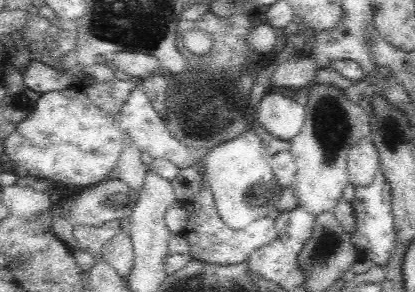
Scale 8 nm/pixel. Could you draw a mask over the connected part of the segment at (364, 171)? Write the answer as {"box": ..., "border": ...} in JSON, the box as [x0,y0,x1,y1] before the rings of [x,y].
{"box":[347,136,381,186],"border":[[[369,136],[362,138],[355,146],[350,150],[350,153],[347,155],[347,164],[348,164],[348,176],[350,177],[350,182],[353,186],[369,186],[371,182],[374,181],[374,176],[381,171],[380,170],[380,160],[379,152],[373,145],[373,141],[369,139]]]}

